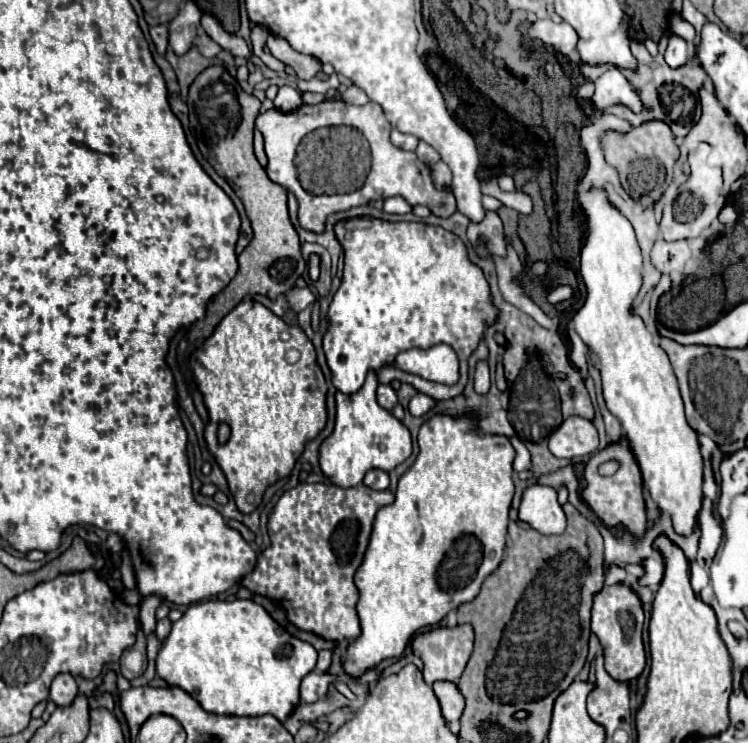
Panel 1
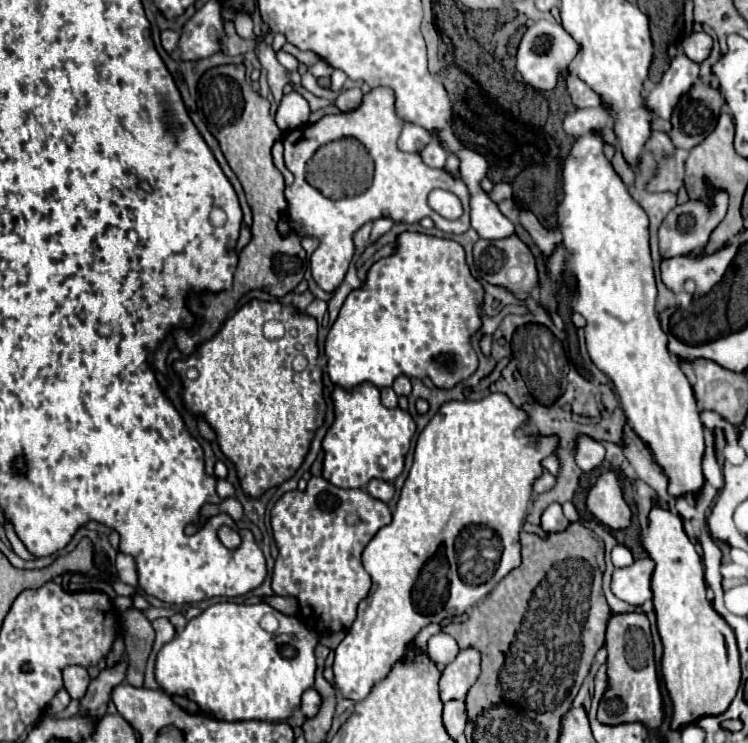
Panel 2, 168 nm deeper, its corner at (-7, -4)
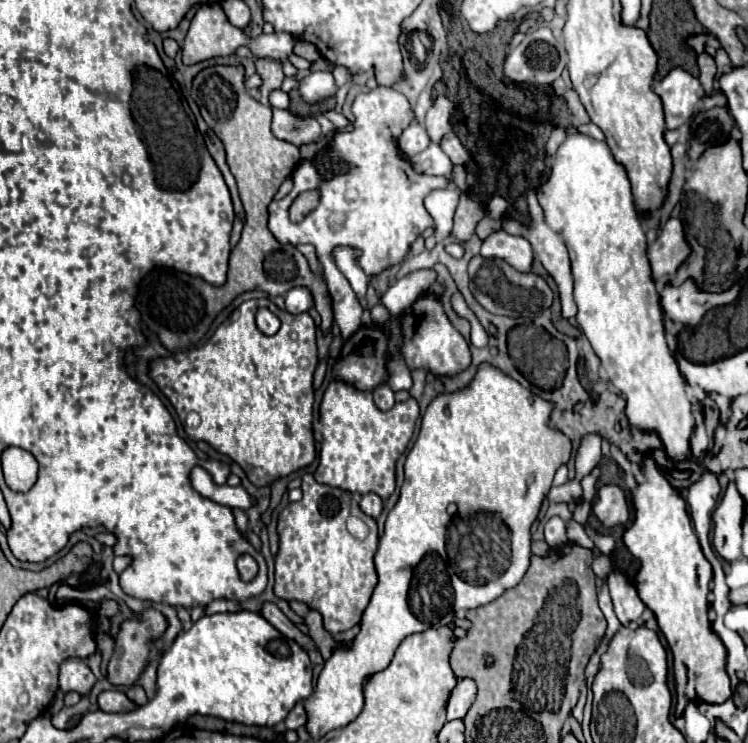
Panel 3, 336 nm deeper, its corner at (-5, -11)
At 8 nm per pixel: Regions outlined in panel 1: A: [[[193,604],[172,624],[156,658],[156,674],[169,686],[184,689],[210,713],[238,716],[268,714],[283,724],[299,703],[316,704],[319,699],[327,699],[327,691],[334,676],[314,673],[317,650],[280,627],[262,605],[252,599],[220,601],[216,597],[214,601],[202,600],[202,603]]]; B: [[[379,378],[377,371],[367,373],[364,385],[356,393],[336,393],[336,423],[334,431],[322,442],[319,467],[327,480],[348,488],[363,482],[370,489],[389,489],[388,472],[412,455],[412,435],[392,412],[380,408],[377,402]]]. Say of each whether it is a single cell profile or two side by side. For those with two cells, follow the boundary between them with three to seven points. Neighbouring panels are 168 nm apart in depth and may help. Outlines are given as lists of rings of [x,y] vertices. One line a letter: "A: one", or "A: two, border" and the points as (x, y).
A: two, border (312, 671), (300, 682), (299, 699), (301, 702)
B: two, border (387, 472), (381, 468), (370, 468), (365, 473), (363, 481)

